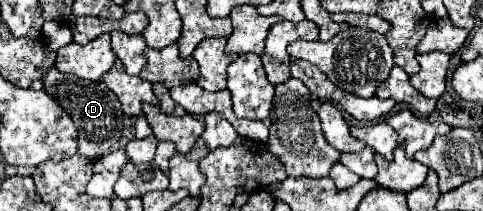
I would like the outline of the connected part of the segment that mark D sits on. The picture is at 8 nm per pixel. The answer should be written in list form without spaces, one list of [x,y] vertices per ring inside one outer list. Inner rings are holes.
[[[51,69],[47,77],[43,79],[45,91],[61,103],[61,107],[73,117],[77,129],[79,129],[79,149],[77,153],[95,161],[97,157],[111,153],[117,145],[123,129],[123,111],[117,103],[115,93],[111,93],[103,83],[99,81],[85,81],[73,75],[59,73],[57,69]]]

